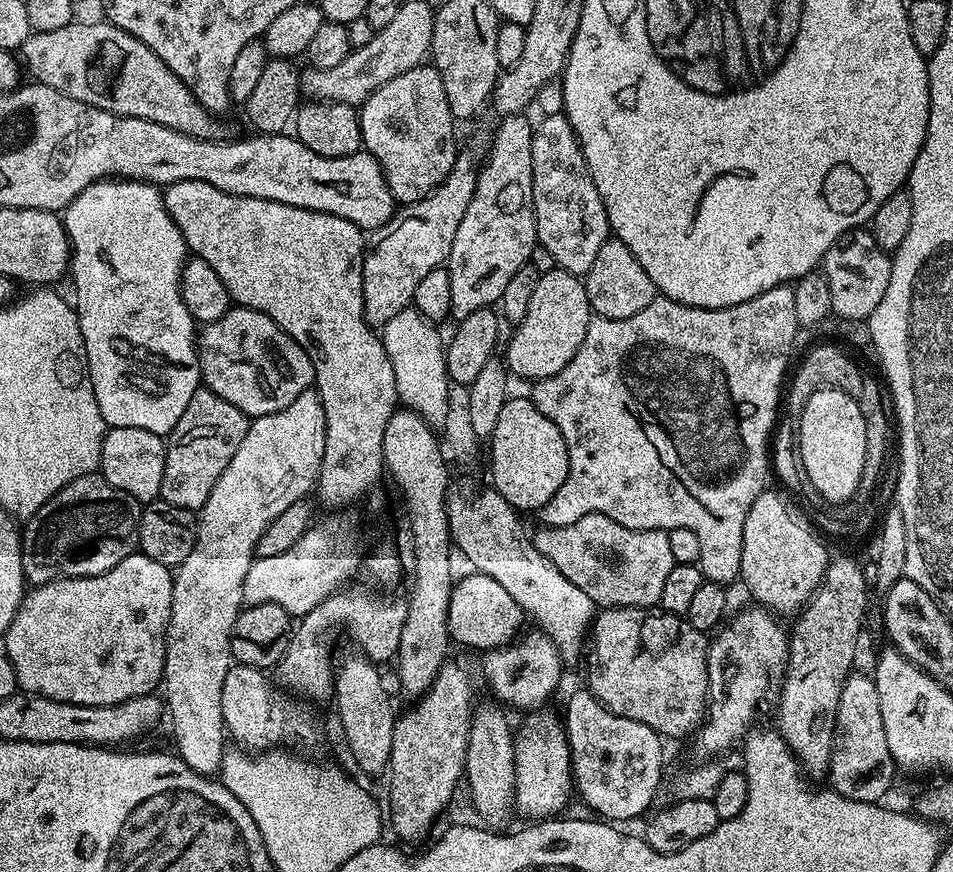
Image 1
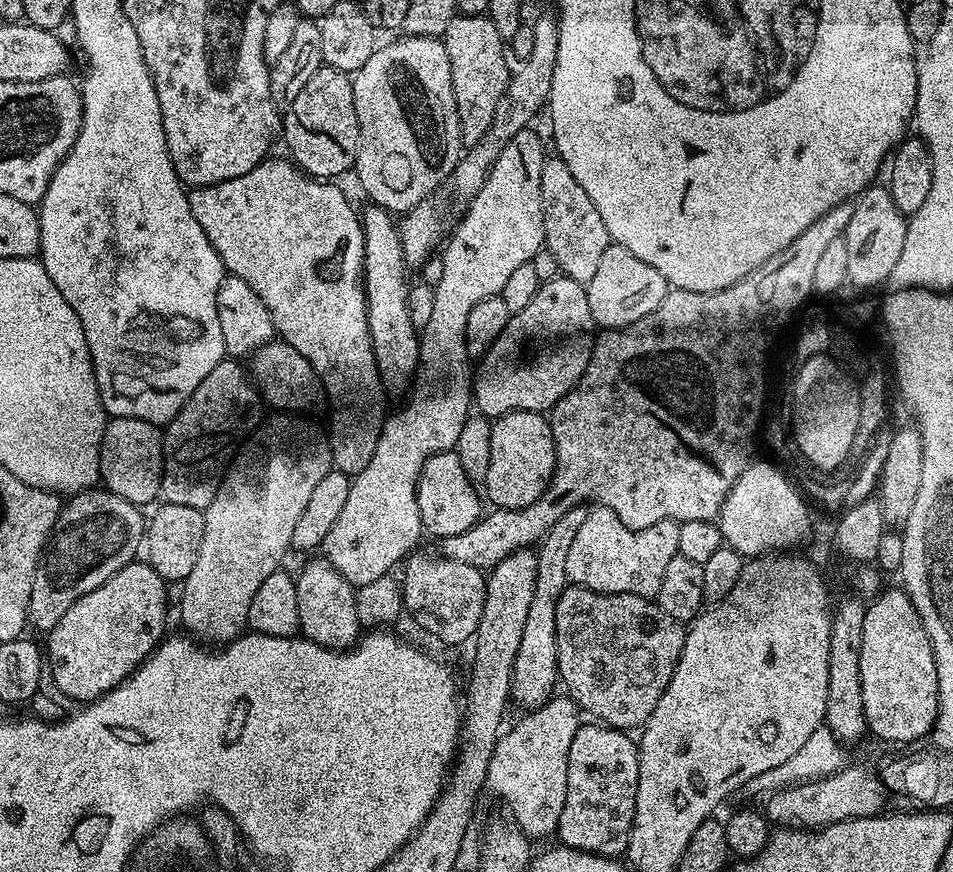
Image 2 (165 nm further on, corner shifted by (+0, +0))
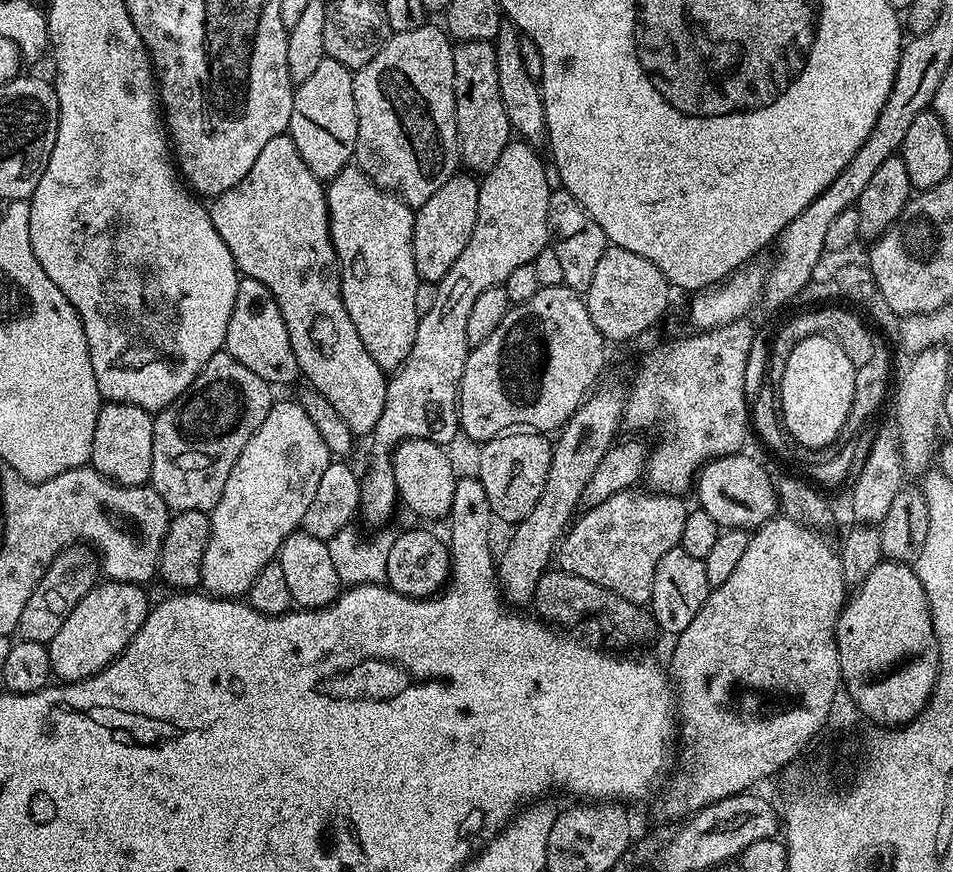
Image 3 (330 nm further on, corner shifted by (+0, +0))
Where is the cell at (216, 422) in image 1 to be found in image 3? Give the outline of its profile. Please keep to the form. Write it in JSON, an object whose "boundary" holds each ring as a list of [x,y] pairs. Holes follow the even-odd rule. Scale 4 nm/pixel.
{"boundary":[[[227,350],[215,352],[210,358],[210,362],[206,362],[206,366],[202,366],[202,370],[194,378],[194,382],[188,389],[183,392],[178,399],[170,402],[170,406],[160,409],[155,413],[152,425],[154,426],[154,458],[152,459],[152,478],[150,487],[158,493],[162,498],[162,502],[166,502],[166,506],[173,513],[178,512],[206,512],[211,513],[214,506],[218,506],[218,498],[222,498],[222,490],[226,490],[226,478],[230,478],[230,470],[234,470],[234,462],[238,462],[238,454],[242,454],[242,446],[246,446],[246,442],[250,442],[250,438],[254,434],[254,430],[258,430],[258,426],[262,426],[266,414],[270,414],[274,403],[273,389],[262,378],[258,378],[258,374],[254,374],[254,370],[246,370],[246,366],[242,366],[242,362],[238,362],[238,358],[234,358]]]}

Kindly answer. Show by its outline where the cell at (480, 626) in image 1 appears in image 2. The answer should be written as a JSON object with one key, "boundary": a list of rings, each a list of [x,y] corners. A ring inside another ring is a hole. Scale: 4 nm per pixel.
{"boundary":[[[416,550],[403,561],[404,577],[399,577],[400,594],[404,597],[404,612],[412,615],[412,620],[424,632],[429,632],[436,640],[444,644],[464,644],[473,639],[478,630],[478,622],[482,618],[484,605],[484,586],[486,576],[474,566],[466,566],[466,562],[447,560],[439,554],[431,556],[428,552]]]}

